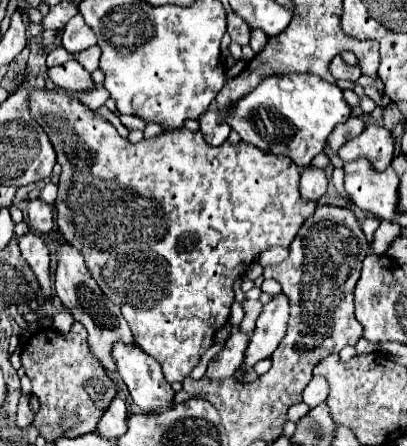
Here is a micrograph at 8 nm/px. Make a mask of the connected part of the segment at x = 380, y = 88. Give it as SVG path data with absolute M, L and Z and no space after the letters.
M362 75L362 77L358 79L358 83L362 85L364 93L366 93L378 107L390 105L390 97L384 93L384 83L380 81L378 75Z

